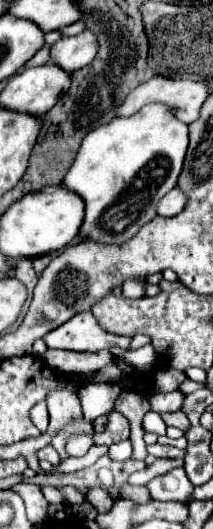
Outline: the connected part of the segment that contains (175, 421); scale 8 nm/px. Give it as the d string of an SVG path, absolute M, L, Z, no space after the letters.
M182 411L160 413L160 417L164 419L164 423L166 423L168 427L178 427L178 429L182 429L182 431L186 431L186 429L190 427L190 423L188 423L188 419L186 419L186 415L184 415Z

